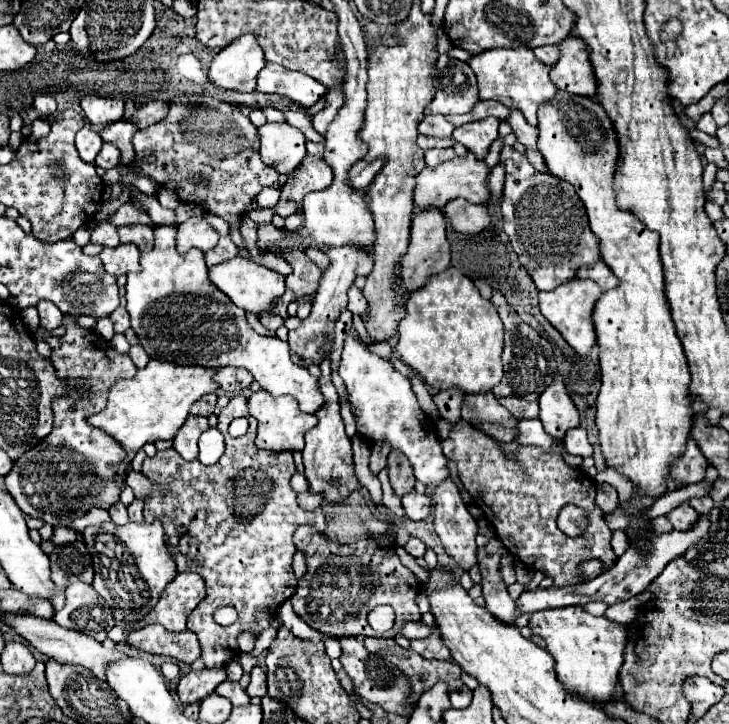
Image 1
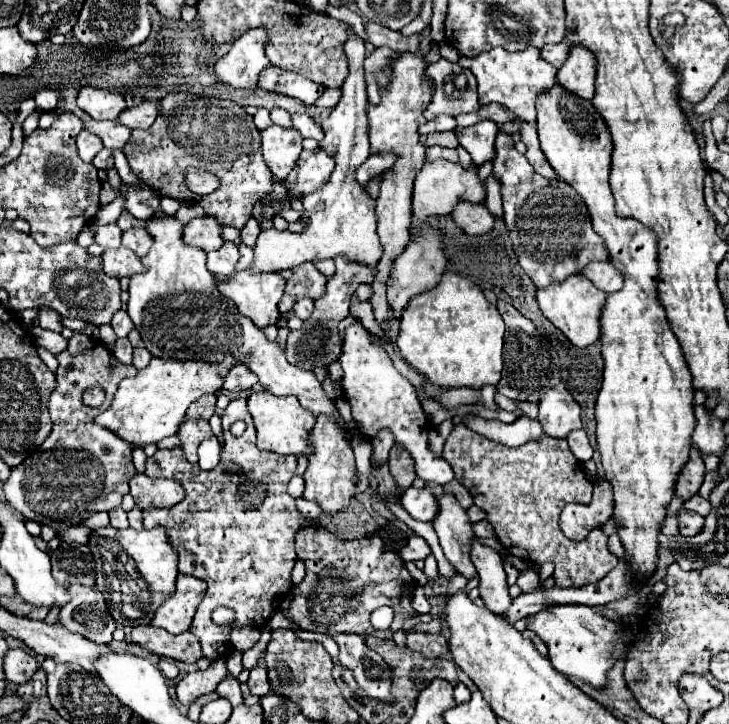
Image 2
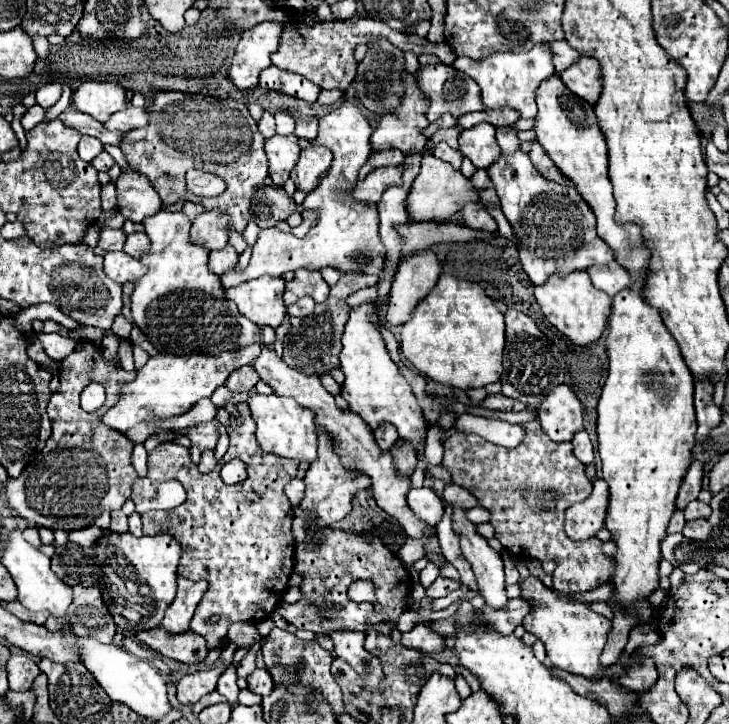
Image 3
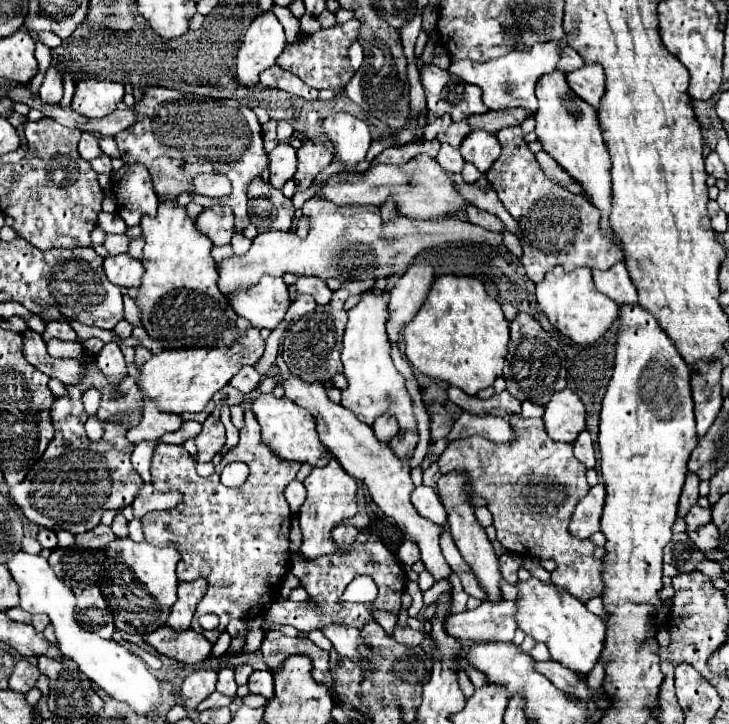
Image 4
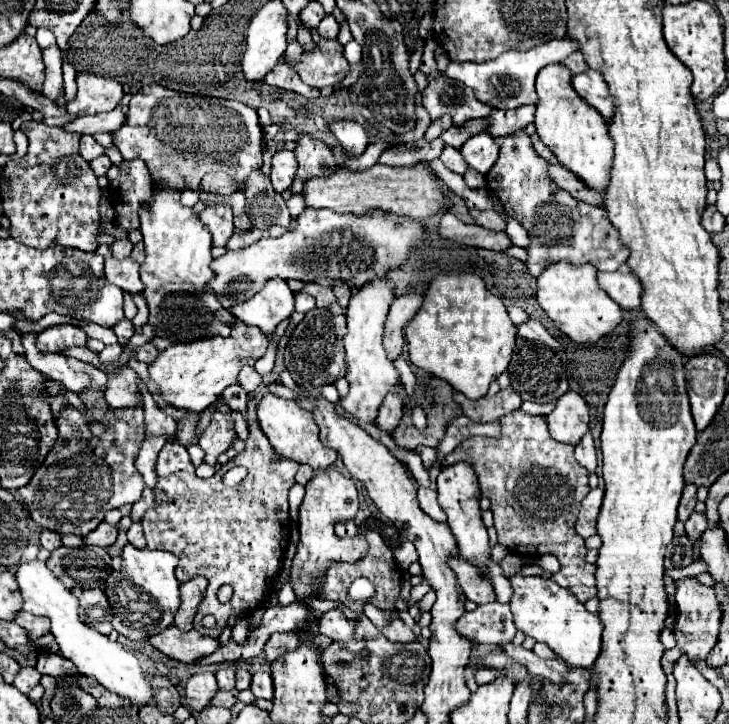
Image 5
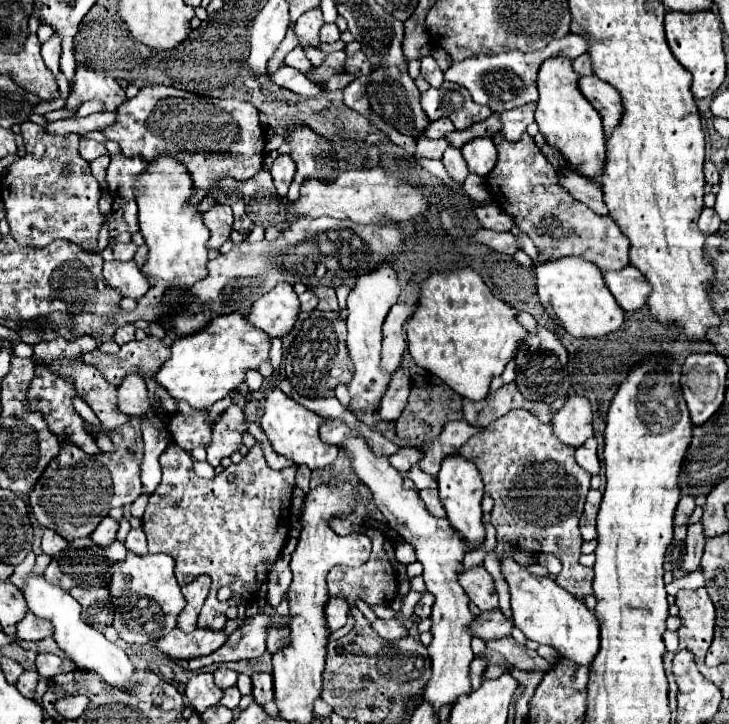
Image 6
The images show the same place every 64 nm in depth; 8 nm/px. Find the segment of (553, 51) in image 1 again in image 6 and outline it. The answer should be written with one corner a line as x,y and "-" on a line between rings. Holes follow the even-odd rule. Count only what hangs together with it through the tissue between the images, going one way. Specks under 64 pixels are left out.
588,54
574,58
574,60
572,60
572,66
574,66
574,70
576,70
580,76
594,74
594,72
592,72
592,62
590,62
590,56
588,56

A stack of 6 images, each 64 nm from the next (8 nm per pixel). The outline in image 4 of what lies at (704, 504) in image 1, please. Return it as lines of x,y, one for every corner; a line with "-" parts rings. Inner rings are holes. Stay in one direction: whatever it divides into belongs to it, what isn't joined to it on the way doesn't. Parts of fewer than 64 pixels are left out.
694,506
684,520
686,520
686,524
688,524
688,532
694,532
694,530
698,530
700,526
704,526
704,524
710,522
710,508

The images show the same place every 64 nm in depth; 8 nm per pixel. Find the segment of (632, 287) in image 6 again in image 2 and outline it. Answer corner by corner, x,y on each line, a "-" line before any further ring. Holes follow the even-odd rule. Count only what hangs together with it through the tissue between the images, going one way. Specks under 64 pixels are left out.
592,262
582,270
582,274
586,278
590,278
592,284
596,288
604,290
606,294
620,290
622,284
624,284
624,278
620,276
620,270
614,268
610,262

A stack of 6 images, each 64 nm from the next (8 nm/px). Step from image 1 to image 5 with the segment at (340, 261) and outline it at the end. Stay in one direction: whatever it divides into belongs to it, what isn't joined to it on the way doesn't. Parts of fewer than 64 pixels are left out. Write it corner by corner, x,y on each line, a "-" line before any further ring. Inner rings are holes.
334,304
328,310
310,310
292,332
290,342
284,350
284,364
292,374
294,382
302,388
312,388
334,384
338,378
346,376
346,360
342,346
344,336
346,336
346,316
338,304

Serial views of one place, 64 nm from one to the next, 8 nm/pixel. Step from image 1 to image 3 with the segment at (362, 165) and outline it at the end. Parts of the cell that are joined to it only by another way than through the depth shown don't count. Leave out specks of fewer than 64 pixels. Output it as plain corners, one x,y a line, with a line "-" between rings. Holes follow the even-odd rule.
390,148
390,150
382,150
382,152
376,152
376,154
372,154
372,156
368,158
368,162
360,168
360,178
366,178
372,170
376,170
376,168
380,168
380,166
402,164
404,158
406,158
406,154
400,152
400,150
394,150
394,148

